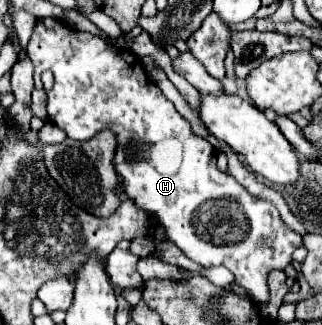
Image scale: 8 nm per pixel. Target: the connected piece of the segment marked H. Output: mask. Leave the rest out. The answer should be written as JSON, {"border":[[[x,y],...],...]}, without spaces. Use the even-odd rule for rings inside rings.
{"border":[[[40,18],[40,20],[36,22],[26,52],[28,52],[28,58],[30,58],[32,64],[34,64],[34,82],[36,82],[36,88],[40,88],[40,74],[42,74],[44,70],[52,70],[52,74],[54,74],[54,86],[46,92],[46,94],[48,94],[48,116],[50,116],[50,120],[52,120],[58,128],[62,128],[62,130],[68,134],[68,138],[80,140],[80,142],[92,138],[92,134],[98,132],[98,130],[102,130],[102,128],[114,130],[114,134],[116,134],[116,138],[118,138],[116,156],[114,156],[114,168],[116,168],[118,176],[120,176],[122,182],[124,182],[124,188],[126,188],[128,198],[134,200],[140,208],[144,208],[150,216],[156,216],[158,222],[166,228],[166,238],[172,240],[190,260],[194,260],[194,262],[198,262],[198,264],[202,264],[202,266],[226,266],[230,272],[234,272],[236,284],[240,284],[240,286],[244,286],[248,292],[252,292],[254,302],[258,302],[258,304],[268,302],[268,286],[266,286],[268,272],[272,272],[272,270],[276,270],[276,268],[280,268],[280,270],[286,268],[286,264],[292,260],[292,252],[302,244],[302,236],[296,234],[294,230],[290,230],[290,228],[282,222],[282,218],[280,218],[280,214],[278,214],[278,210],[274,208],[272,202],[252,198],[230,174],[218,170],[218,166],[216,166],[216,150],[214,150],[204,138],[198,138],[198,134],[194,134],[194,132],[190,130],[190,122],[186,122],[186,118],[182,118],[182,116],[178,114],[178,110],[174,108],[174,104],[154,86],[154,82],[150,82],[150,78],[148,78],[148,74],[144,72],[144,66],[142,66],[142,62],[138,60],[138,56],[132,54],[132,52],[128,52],[128,50],[124,50],[124,48],[112,46],[112,44],[108,44],[108,42],[104,42],[104,40],[100,40],[100,38],[88,34],[88,32],[78,32],[78,30],[74,30],[74,28],[70,28],[70,26],[64,26],[64,22],[62,22],[62,20],[56,20],[56,18]]]}

